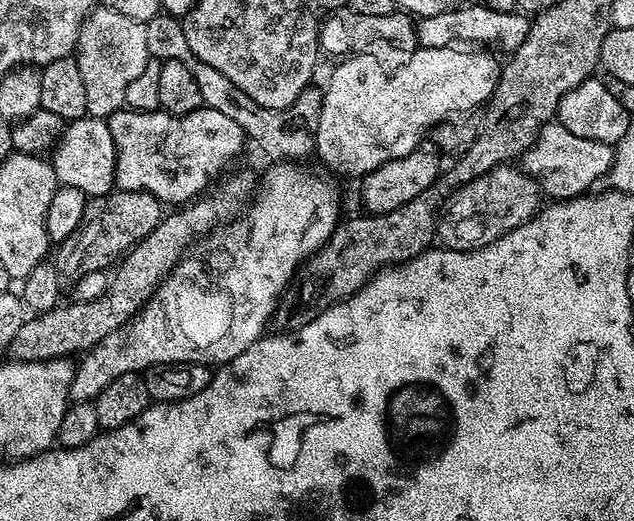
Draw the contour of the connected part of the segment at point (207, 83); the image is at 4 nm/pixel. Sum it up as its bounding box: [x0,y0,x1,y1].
[199,78,323,162]

